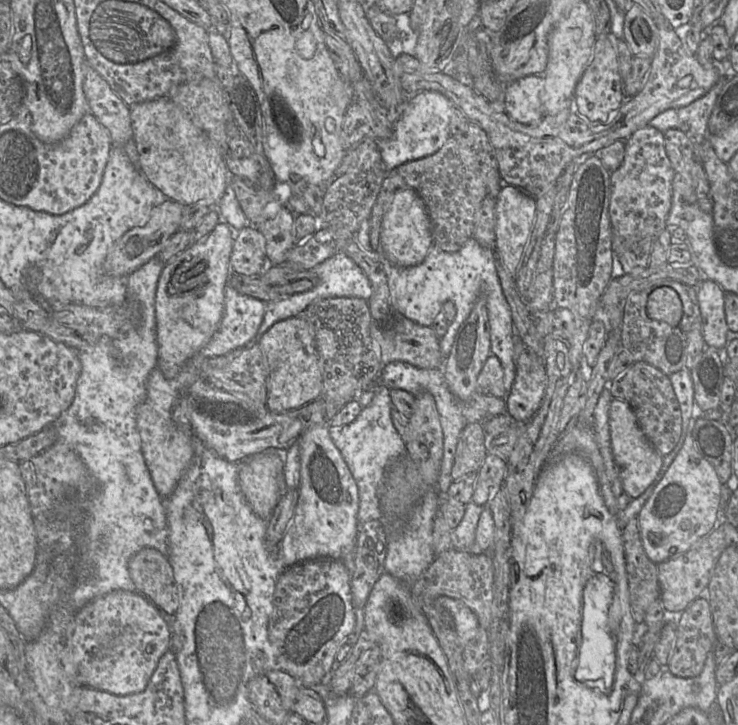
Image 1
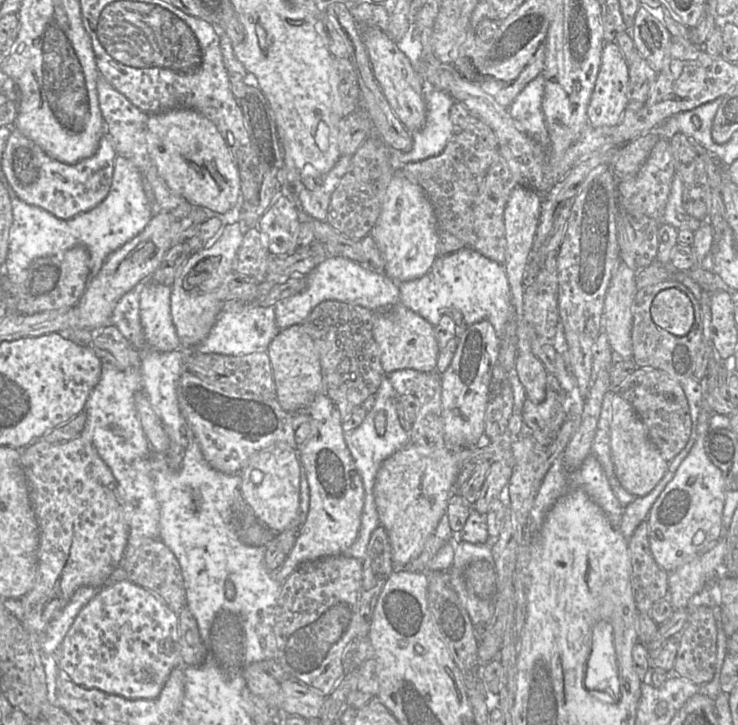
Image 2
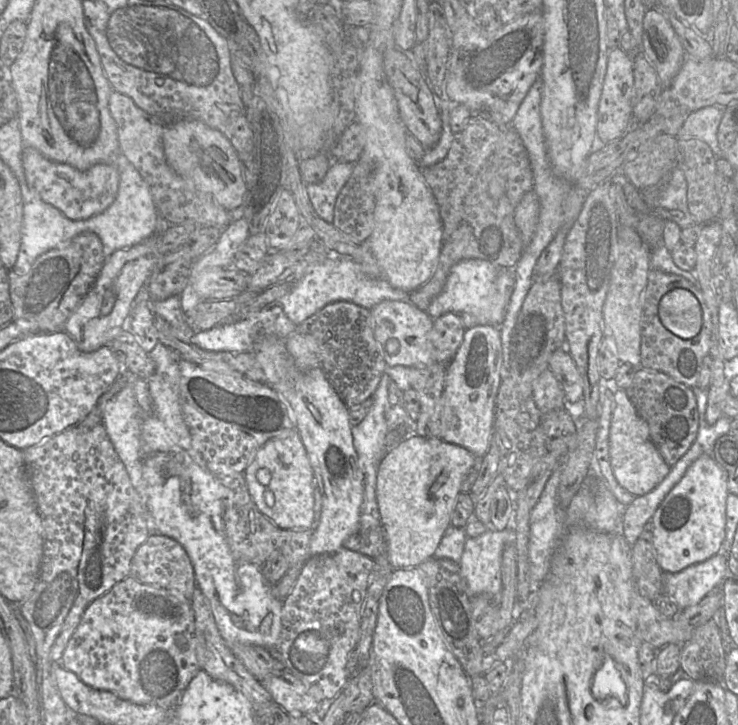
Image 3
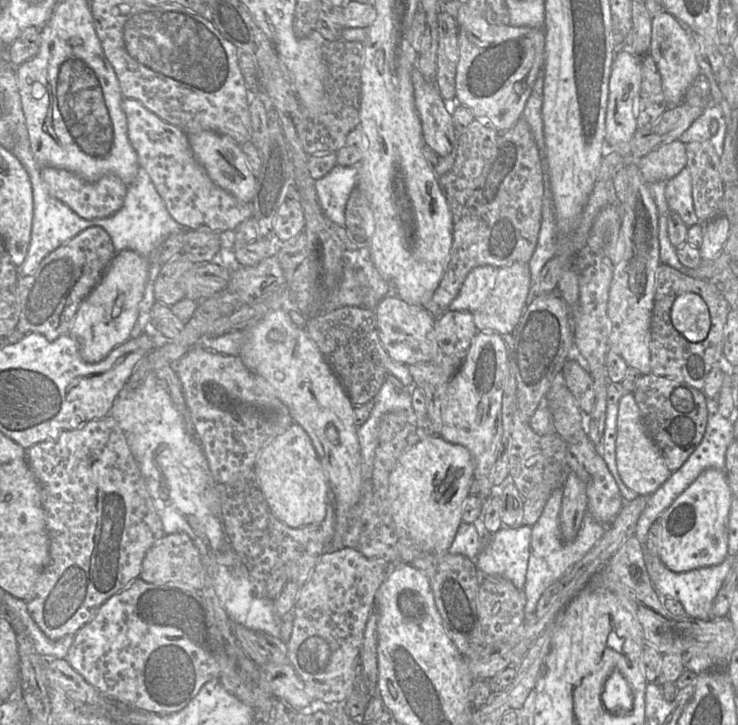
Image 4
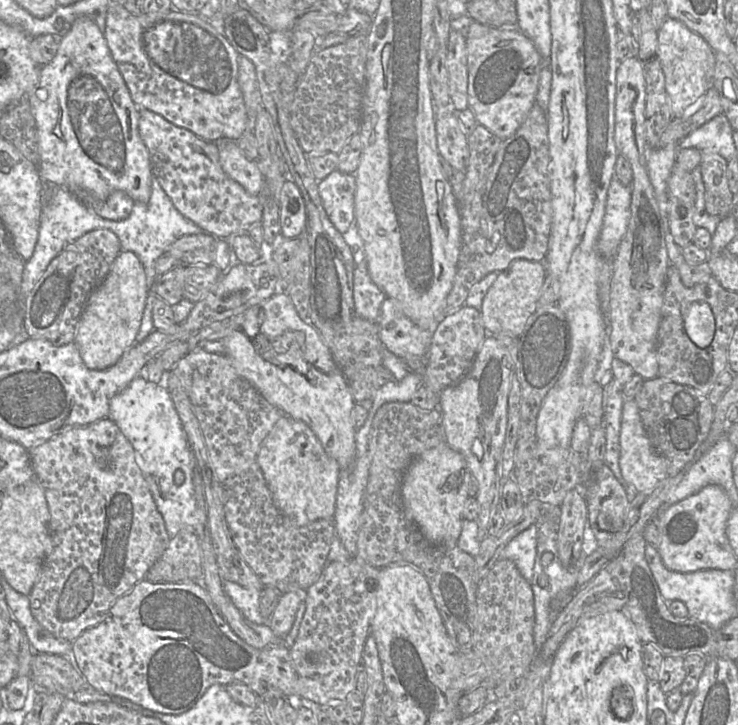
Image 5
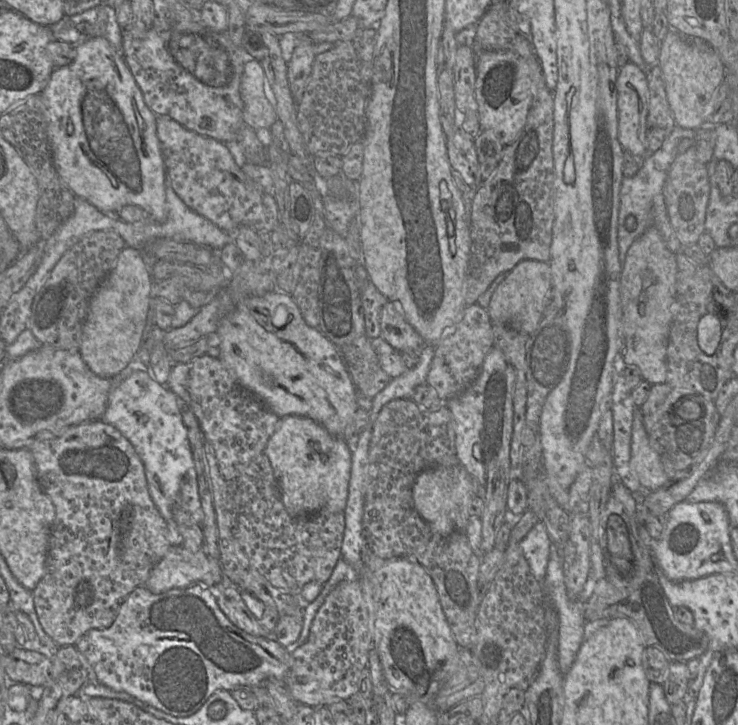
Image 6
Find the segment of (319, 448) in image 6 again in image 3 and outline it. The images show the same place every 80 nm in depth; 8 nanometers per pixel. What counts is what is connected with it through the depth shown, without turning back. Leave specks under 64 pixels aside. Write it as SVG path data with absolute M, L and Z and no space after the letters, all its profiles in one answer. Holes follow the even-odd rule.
M296 429L285 431L262 446L244 471L244 477L253 502L277 527L295 531L313 529L315 477Z

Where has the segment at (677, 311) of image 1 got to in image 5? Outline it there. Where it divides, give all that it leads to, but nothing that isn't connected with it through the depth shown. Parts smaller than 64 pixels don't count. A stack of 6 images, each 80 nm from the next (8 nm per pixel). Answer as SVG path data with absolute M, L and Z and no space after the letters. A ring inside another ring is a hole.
M692 303L688 308L684 325L688 336L696 346L705 348L713 341L715 317L707 303Z

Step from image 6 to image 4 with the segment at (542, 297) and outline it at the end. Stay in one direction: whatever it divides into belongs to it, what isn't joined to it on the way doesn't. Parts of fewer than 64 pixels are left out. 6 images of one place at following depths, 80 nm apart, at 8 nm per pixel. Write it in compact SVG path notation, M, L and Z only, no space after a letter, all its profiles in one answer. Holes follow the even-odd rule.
M516 262L499 268L495 283L484 303L474 312L474 323L478 331L495 332L502 337L510 335L517 326L526 306L531 286L529 266L524 262Z

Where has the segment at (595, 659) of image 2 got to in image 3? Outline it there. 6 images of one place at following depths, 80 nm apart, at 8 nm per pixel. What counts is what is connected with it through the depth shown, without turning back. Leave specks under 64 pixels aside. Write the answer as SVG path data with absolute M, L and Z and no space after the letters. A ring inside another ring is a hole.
M606 657L599 669L595 672L591 691L595 698L605 705L608 700L608 692L617 691L618 702L626 703L626 687L612 658Z

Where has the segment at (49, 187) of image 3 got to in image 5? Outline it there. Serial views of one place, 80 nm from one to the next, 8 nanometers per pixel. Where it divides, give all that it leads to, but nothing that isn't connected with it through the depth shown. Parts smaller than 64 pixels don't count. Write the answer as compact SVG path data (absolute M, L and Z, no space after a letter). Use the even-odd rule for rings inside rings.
M69 189L76 198L106 219L122 220L129 216L134 201L122 190L112 192L105 200L99 200L81 189Z

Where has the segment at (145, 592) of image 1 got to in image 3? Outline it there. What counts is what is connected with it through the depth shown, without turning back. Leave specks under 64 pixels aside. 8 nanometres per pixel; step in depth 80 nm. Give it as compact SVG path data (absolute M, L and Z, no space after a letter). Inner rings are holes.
M153 533L136 550L130 566L130 577L137 581L166 590L177 590L183 594L187 600L192 601L193 593L198 589L195 574L191 561L176 540Z

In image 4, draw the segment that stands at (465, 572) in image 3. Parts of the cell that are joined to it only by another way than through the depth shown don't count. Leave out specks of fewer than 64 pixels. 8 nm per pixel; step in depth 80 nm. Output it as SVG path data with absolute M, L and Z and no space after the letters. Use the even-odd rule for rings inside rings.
M502 527L493 534L486 534L474 560L479 573L502 577L522 589L530 556L531 527Z

